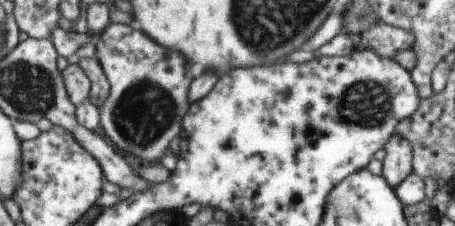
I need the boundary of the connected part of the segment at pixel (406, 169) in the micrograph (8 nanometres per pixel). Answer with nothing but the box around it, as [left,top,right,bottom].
[381,133,412,190]

